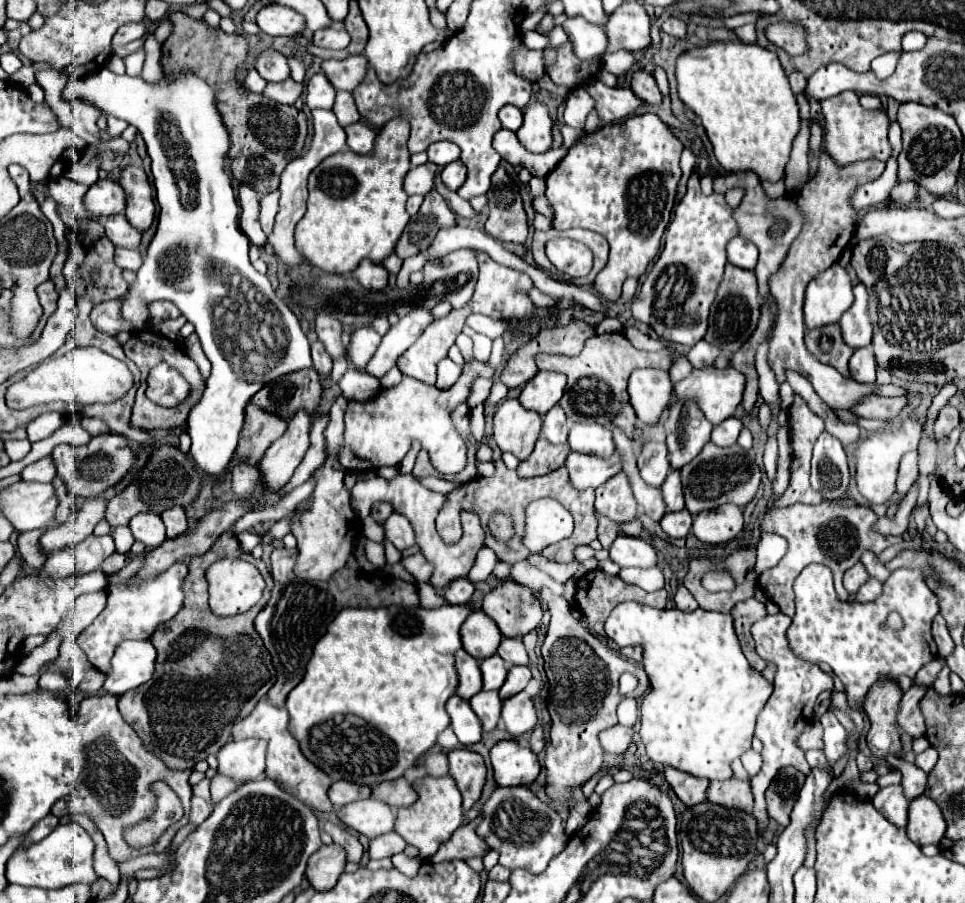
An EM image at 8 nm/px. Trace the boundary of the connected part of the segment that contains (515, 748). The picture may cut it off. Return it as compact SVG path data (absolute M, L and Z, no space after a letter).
M499 741L493 745L489 757L495 769L495 781L501 787L531 785L541 771L537 757L517 741Z

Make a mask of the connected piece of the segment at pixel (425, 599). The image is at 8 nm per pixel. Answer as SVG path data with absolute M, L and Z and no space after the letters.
M417 581L417 587L419 587L419 595L421 595L421 607L439 607L439 605L445 603L443 597L435 593L431 583Z

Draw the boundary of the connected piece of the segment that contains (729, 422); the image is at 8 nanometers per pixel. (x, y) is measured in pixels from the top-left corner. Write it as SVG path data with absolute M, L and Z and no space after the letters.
M729 417L723 423L719 423L717 427L713 427L711 441L719 447L731 447L731 445L735 445L735 441L739 437L741 427L743 427L743 423L737 417Z

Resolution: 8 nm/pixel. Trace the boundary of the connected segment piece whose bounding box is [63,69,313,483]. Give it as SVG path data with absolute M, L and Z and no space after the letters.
M101 69L85 79L71 75L63 97L71 101L85 99L97 105L103 113L135 125L145 139L161 211L155 237L149 243L143 265L137 271L137 279L129 285L125 297L121 299L121 317L131 323L133 331L147 329L149 305L157 299L167 299L179 307L189 323L193 323L201 347L211 361L211 375L201 401L191 409L187 419L187 433L191 435L189 457L193 459L195 467L205 471L215 483L227 483L229 463L237 453L239 433L245 421L245 407L251 397L265 383L281 375L313 367L313 361L309 341L301 331L299 319L287 307L287 303L277 297L267 275L257 273L249 261L249 239L239 227L239 205L231 187L231 177L225 171L231 141L221 113L217 111L215 91L209 87L209 83L205 83L205 79L193 75L193 71L163 75L157 83L147 83L143 77L115 75L109 69Z

